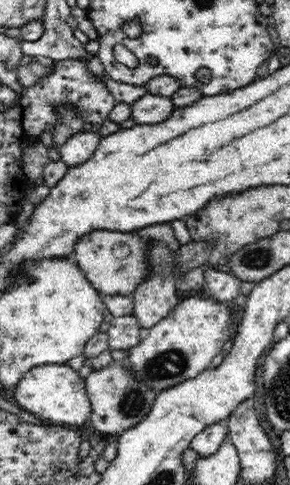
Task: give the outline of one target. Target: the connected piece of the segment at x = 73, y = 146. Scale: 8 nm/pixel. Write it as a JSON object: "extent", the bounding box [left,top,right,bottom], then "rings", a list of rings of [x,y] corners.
{"extent":[59,131,100,167],"rings":[[[80,131],[59,146],[61,159],[68,167],[89,160],[98,147],[100,132]]]}

